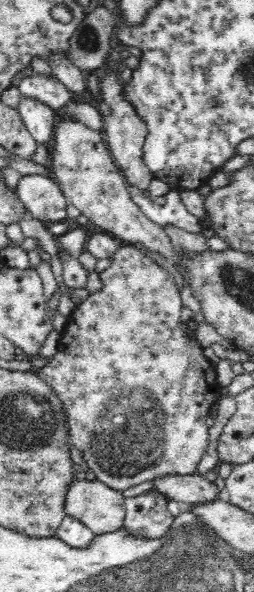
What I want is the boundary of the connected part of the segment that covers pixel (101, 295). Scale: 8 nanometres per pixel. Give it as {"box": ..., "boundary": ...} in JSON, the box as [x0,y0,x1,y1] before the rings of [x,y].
{"box":[35,245,222,491],"boundary":[[[119,245],[112,255],[111,265],[99,273],[103,286],[99,292],[89,294],[87,299],[78,304],[69,316],[64,329],[60,332],[57,353],[42,368],[35,371],[36,375],[48,383],[64,405],[67,415],[69,441],[71,445],[82,451],[84,467],[95,473],[98,481],[118,491],[126,491],[134,485],[144,481],[162,477],[162,475],[190,475],[196,473],[197,465],[203,459],[209,445],[209,428],[206,418],[211,416],[212,410],[221,397],[222,386],[217,384],[215,359],[210,353],[204,352],[198,340],[188,337],[181,328],[180,312],[183,307],[181,293],[176,286],[174,276],[164,267],[158,265],[137,246]]]}

